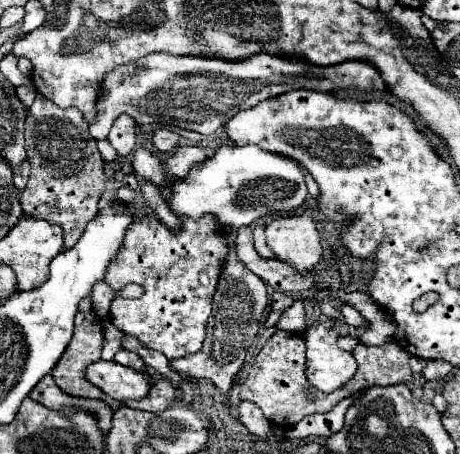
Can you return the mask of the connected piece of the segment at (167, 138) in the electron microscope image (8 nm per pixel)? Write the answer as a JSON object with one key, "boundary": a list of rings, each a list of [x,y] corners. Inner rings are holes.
{"boundary":[[[158,129],[158,131],[154,133],[154,147],[156,147],[156,151],[160,151],[160,153],[170,153],[170,151],[176,147],[178,139],[180,139],[180,137],[178,137],[176,133],[166,131],[166,129]]]}

